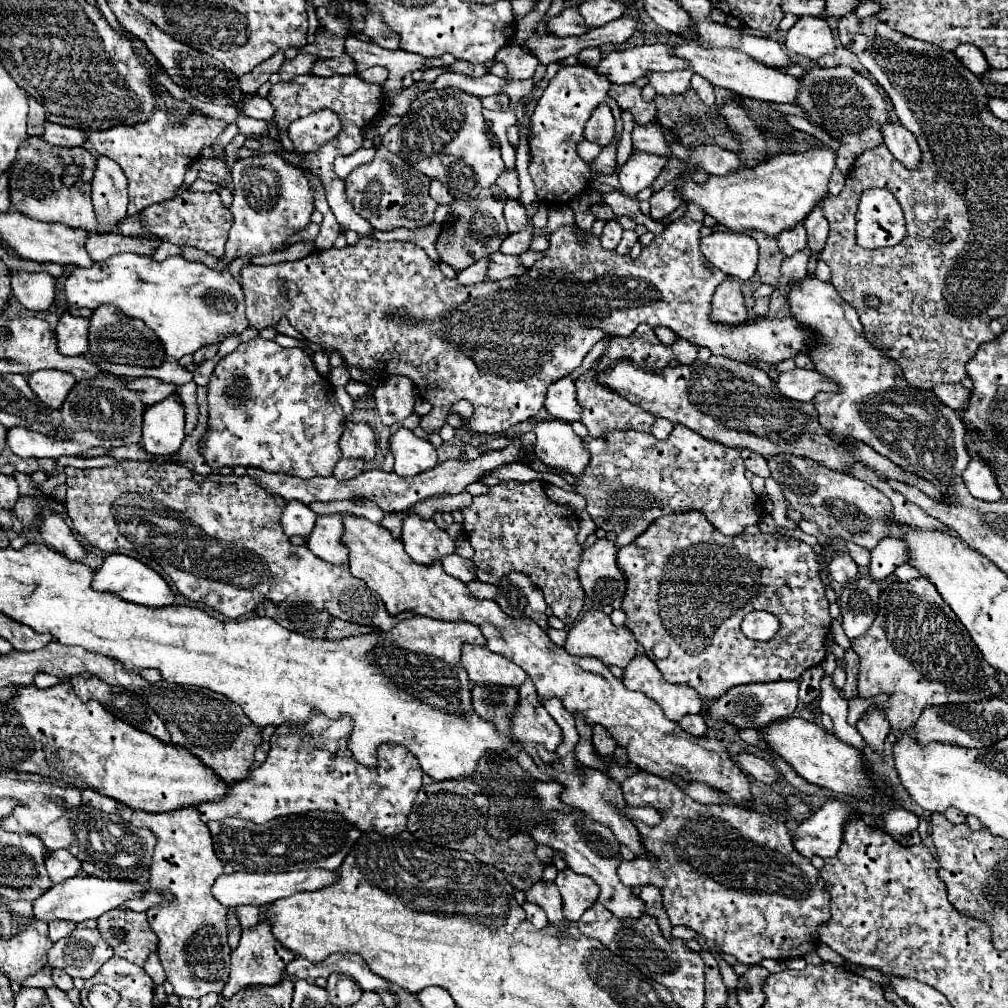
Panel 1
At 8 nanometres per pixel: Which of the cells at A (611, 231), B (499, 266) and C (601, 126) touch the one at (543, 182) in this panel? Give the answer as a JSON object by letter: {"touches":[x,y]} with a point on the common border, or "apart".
{"A":"apart","B":"apart","C":{"touches":[613,118]}}

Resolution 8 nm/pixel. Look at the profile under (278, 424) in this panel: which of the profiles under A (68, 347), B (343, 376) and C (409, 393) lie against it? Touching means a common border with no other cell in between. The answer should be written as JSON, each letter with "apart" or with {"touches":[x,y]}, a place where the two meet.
{"A":"apart","B":{"touches":[330,382]},"C":"apart"}

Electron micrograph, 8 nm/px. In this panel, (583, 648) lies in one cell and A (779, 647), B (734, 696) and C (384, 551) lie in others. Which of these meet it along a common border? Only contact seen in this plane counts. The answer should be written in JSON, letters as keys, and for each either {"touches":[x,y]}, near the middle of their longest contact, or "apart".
{"A":{"touches":[632,634]},"B":"apart","C":{"touches":[584,656]}}

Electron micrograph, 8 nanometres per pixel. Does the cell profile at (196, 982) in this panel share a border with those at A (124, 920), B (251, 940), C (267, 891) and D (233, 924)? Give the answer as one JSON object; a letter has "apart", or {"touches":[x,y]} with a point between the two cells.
{"A":{"touches":[152,930]},"B":{"touches":[228,972]},"C":{"touches":[214,896]},"D":{"touches":[226,929]}}

